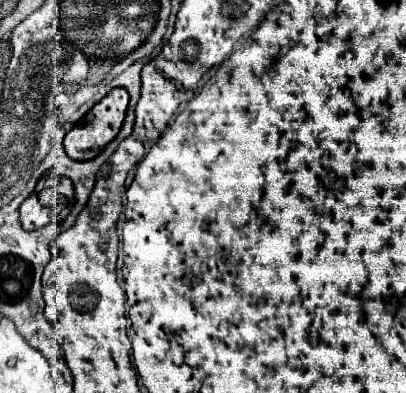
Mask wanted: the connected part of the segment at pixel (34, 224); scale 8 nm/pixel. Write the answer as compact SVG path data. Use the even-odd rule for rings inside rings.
M44 176L38 181L33 194L21 204L19 208L19 214L21 214L21 226L25 230L37 230L37 228L43 228L51 222L49 218L49 210L43 208L37 200L37 192L44 189Z

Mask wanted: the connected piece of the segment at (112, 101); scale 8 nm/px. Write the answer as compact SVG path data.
M113 88L101 102L97 102L65 136L67 156L73 160L91 160L117 136L129 94L123 88Z

